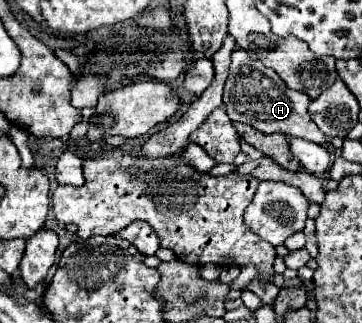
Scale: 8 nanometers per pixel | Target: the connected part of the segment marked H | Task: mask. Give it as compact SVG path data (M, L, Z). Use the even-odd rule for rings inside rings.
M243 48L233 52L229 78L225 82L225 92L223 92L225 112L233 122L249 124L263 134L283 132L291 138L311 140L331 150L329 138L323 136L323 132L317 128L317 124L311 120L307 112L309 102L311 102L309 96L287 88L287 84L283 84L283 80L271 68L265 68L259 60L251 60Z

